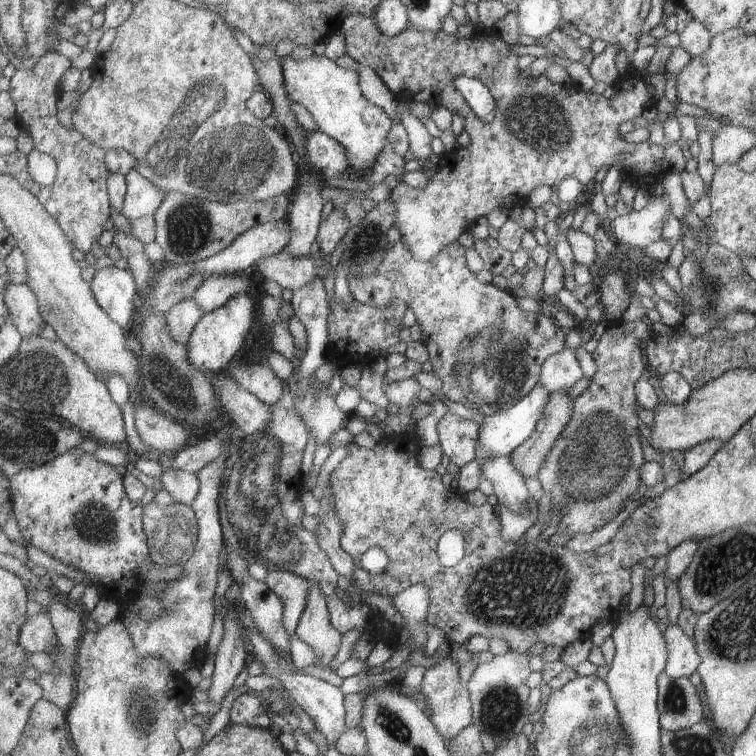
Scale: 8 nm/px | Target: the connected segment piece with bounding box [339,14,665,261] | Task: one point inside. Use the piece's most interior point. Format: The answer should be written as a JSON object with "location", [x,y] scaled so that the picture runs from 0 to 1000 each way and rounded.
{"location":[717,175]}

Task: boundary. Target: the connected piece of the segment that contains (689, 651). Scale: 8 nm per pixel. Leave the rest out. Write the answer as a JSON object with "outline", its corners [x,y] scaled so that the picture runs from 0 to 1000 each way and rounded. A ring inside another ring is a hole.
{"outline":[[[884,825],[878,840],[884,851],[880,889],[894,898],[914,894],[929,874],[919,844],[914,844],[897,825]]]}

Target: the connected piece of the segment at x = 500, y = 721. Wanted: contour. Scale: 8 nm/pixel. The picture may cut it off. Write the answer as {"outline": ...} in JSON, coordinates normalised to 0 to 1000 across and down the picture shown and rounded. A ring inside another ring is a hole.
{"outline":[[[679,860],[665,868],[653,868],[648,877],[632,880],[619,902],[627,934],[626,959],[635,968],[646,997],[653,999],[659,987],[689,971],[692,960],[700,955],[700,950],[705,950],[705,939],[700,939],[700,918],[705,918],[705,907],[697,907],[697,897],[702,892],[702,869]]]}

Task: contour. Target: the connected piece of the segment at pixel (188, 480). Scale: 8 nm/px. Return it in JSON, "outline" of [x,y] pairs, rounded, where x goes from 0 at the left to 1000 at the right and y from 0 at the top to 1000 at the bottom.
{"outline":[[[218,614],[213,634],[229,664],[242,665],[250,671],[263,653],[265,638],[258,626],[234,622],[225,614]]]}

